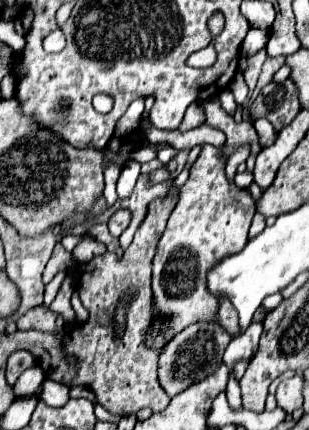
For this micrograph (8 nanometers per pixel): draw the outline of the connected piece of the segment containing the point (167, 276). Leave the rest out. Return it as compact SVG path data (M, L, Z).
M203 144L199 158L189 170L187 182L181 186L179 200L175 210L171 212L171 218L167 222L167 230L163 232L155 258L153 258L153 278L151 278L151 290L153 290L153 326L151 336L145 340L147 348L159 350L171 336L179 334L183 328L195 322L215 322L219 312L219 302L207 292L205 276L207 270L223 256L231 252L239 252L245 248L249 240L249 226L251 218L255 214L255 200L249 192L237 188L233 182L227 182L225 178L225 160L219 156L221 150L217 150L211 144Z

